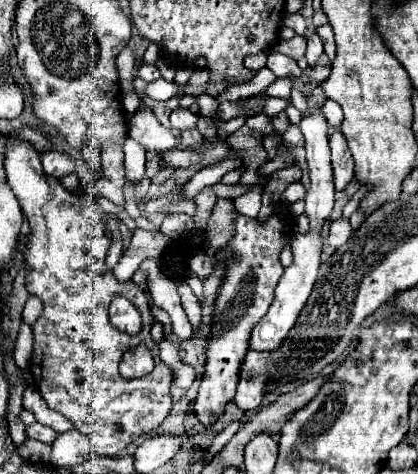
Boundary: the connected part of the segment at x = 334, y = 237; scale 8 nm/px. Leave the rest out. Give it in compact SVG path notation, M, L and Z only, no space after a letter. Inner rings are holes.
M335 219L331 221L331 227L329 227L329 235L327 235L327 245L331 245L333 249L341 247L349 237L351 237L351 225L347 219Z

